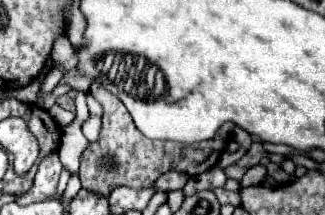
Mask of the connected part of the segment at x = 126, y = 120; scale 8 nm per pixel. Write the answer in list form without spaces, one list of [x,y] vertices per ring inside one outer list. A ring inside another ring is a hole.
[[[92,82],[90,86],[90,94],[102,104],[102,128],[100,128],[100,136],[96,142],[90,142],[88,148],[82,152],[80,158],[80,182],[84,190],[90,190],[94,194],[100,194],[104,198],[110,196],[110,190],[116,186],[130,186],[130,188],[148,188],[152,186],[152,182],[170,170],[176,172],[184,172],[188,176],[196,176],[202,174],[206,170],[210,170],[212,166],[218,164],[226,142],[230,138],[230,132],[220,130],[216,134],[216,138],[212,140],[204,140],[200,144],[178,144],[178,142],[152,142],[148,138],[144,138],[140,134],[140,130],[136,130],[136,126],[132,126],[132,118],[128,114],[128,110],[122,106],[120,98],[108,94],[108,90],[104,90],[104,86],[100,86],[100,82]],[[102,156],[110,156],[116,160],[116,168],[114,170],[104,170],[100,168],[100,158]]]

